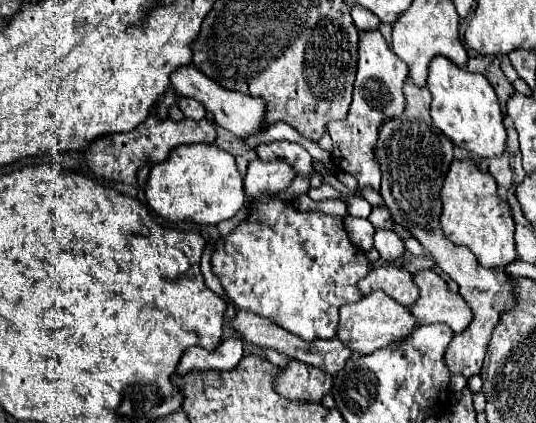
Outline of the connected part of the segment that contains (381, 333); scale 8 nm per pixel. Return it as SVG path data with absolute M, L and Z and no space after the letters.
M372 291L370 295L364 295L360 301L340 307L340 323L336 337L342 343L346 343L346 347L350 347L354 353L370 355L376 349L382 349L394 341L404 339L406 335L412 333L414 327L416 321L406 307L400 307L394 299L390 299L382 291Z

